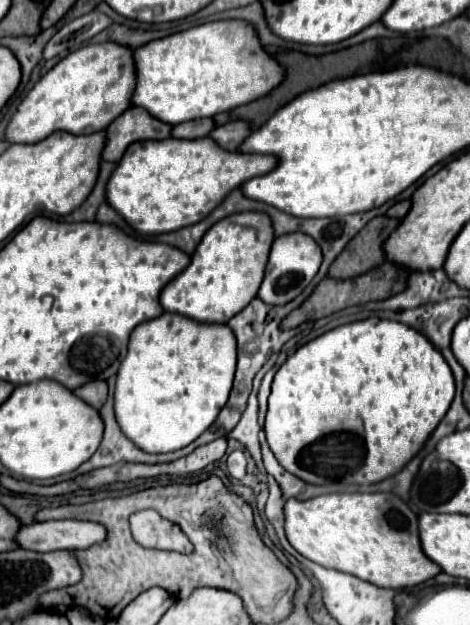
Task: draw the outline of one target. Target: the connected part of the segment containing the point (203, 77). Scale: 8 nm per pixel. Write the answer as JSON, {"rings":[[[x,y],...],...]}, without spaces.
{"rings":[[[243,19],[211,21],[169,35],[165,39],[151,41],[135,49],[135,63],[137,63],[137,89],[133,95],[133,105],[145,107],[151,115],[171,125],[179,125],[199,117],[213,117],[217,113],[251,103],[273,91],[285,79],[285,69],[263,49],[255,27]]]}

